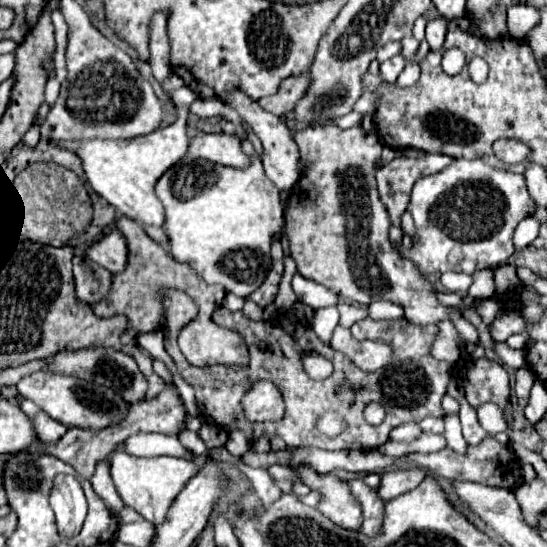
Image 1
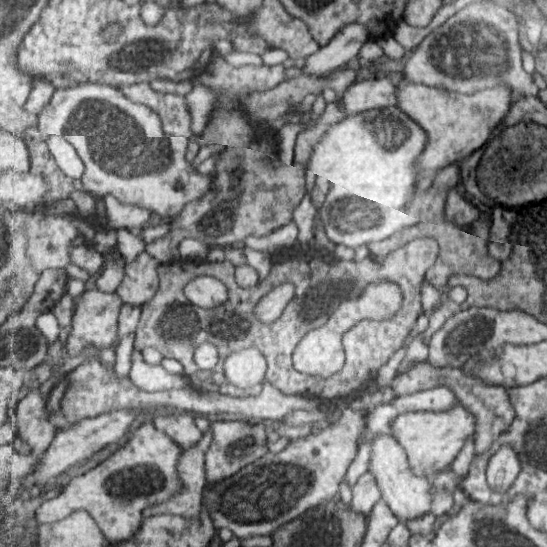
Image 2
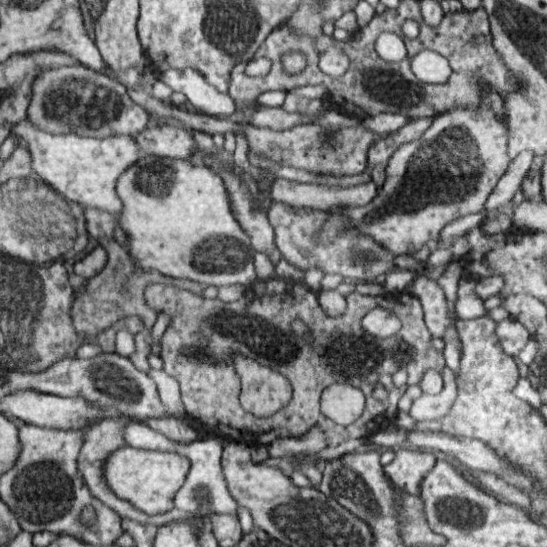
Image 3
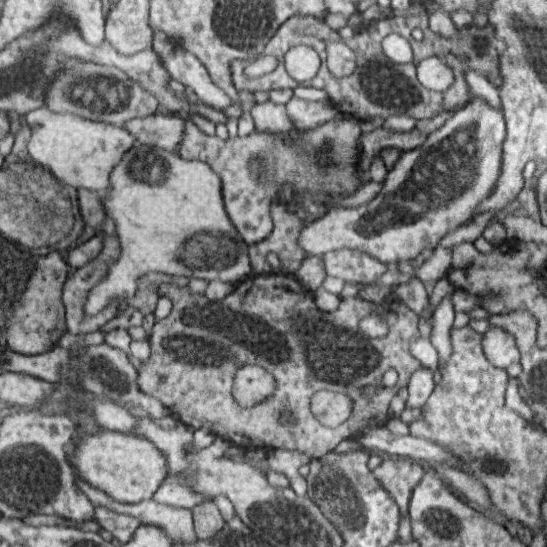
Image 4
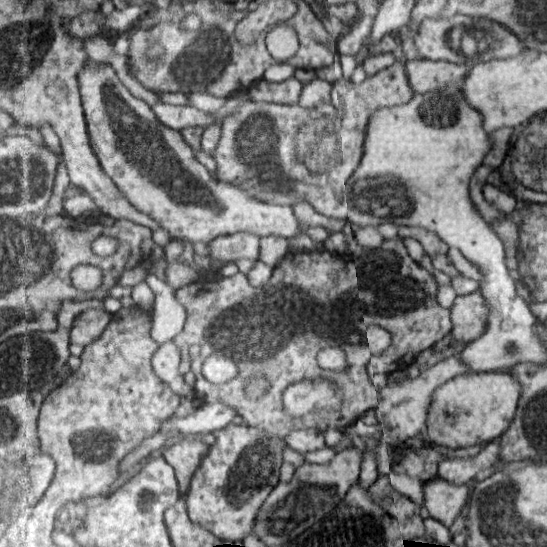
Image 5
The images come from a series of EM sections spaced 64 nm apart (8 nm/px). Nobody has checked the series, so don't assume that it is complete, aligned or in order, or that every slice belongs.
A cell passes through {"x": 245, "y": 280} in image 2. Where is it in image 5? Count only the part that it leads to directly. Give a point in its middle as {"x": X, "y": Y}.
{"x": 261, "y": 274}

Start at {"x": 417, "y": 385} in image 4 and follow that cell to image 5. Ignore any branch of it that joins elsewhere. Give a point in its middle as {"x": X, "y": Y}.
{"x": 166, "y": 365}

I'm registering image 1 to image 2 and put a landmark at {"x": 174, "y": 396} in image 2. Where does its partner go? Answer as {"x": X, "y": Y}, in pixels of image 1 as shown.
{"x": 402, "y": 458}

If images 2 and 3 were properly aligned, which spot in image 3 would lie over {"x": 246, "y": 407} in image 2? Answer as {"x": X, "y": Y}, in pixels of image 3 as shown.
{"x": 341, "y": 442}

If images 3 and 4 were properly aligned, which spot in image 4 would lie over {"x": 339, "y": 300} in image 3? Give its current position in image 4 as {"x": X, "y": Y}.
{"x": 333, "y": 301}

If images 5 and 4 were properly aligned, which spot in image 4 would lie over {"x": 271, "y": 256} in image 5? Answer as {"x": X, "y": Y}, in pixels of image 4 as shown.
{"x": 315, "y": 278}

